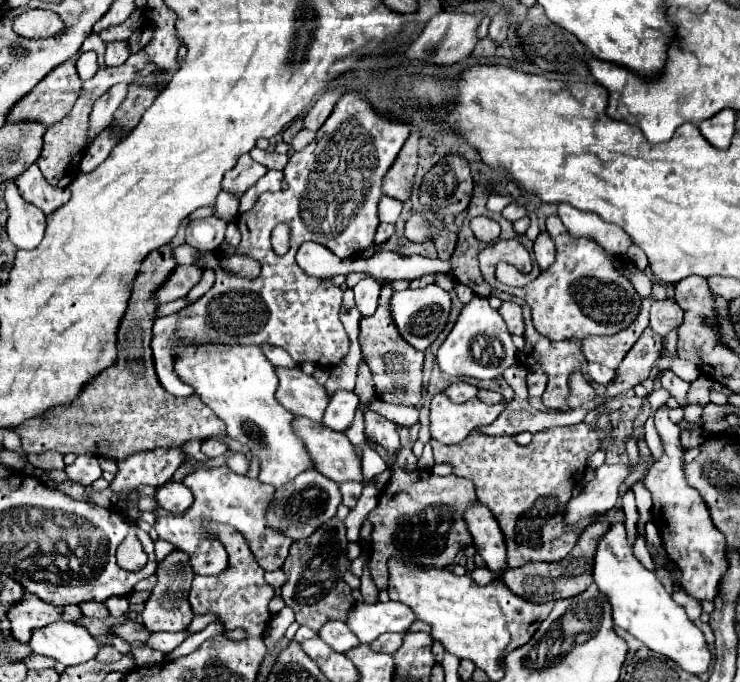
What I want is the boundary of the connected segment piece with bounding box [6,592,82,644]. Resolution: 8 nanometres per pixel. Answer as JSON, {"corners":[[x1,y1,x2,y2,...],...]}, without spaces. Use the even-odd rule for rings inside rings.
{"corners":[[26,592,20,602,14,602,8,608,6,616,10,620,12,638,20,644,26,644,36,626,44,626,54,620,76,622,82,612,78,606,52,606,50,602,36,598,36,594]]}

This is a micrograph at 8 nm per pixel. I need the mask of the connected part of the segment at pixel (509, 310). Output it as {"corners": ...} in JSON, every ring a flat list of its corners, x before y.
{"corners":[[502,302,500,316,504,318,510,334,522,334,524,332,524,320,522,320,522,308,516,302]]}

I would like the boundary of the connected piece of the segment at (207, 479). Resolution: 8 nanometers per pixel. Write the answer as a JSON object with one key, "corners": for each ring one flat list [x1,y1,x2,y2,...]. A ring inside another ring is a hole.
{"corners":[[228,466,196,468,182,480,182,484,188,486,194,494,192,506,182,514,168,514,168,516,156,518,154,530,158,532,158,536,162,540,174,544,176,550,190,554,192,570,196,574,212,576,228,566,228,554,226,554,224,546,220,546,220,542,214,536,210,536,204,528,206,520,222,522,222,524,236,528,244,536,252,554,256,556,258,564,264,570,278,570,284,564,284,558,288,556,288,548,290,548,292,540,284,538,284,534,276,534,276,530,272,530,264,518,268,502,272,500,272,494,274,494,272,486,262,484,260,480,252,480,248,476,240,476,240,474,232,472]]}

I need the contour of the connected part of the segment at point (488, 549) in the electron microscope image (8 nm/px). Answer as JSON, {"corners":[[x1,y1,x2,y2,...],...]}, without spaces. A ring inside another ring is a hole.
{"corners":[[472,506,464,520,468,524,468,530,474,538,474,546,478,554,484,558,486,568,492,574,502,574,506,570,506,542,504,536,492,518,492,512,486,506]]}

